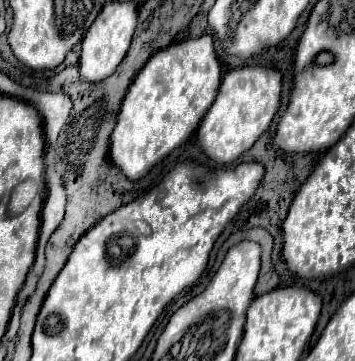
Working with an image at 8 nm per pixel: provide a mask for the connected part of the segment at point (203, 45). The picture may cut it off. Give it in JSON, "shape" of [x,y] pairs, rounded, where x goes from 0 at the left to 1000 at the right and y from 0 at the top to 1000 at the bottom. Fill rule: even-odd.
{"shape":[[[597,97],[490,119],[423,158],[372,224],[327,352],[310,374],[310,440],[366,496],[400,496],[439,452],[524,396],[580,302],[597,291],[625,219],[620,169],[603,141]]]}

